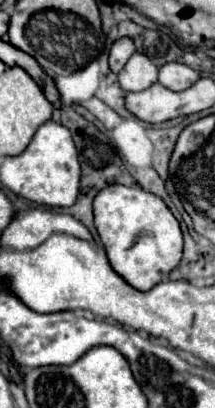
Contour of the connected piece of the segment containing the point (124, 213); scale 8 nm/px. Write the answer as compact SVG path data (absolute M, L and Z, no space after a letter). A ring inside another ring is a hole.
M111 184L95 196L93 212L95 228L107 250L111 268L133 288L141 292L151 290L155 284L163 282L167 274L181 262L181 226L159 196L145 192L143 188Z

